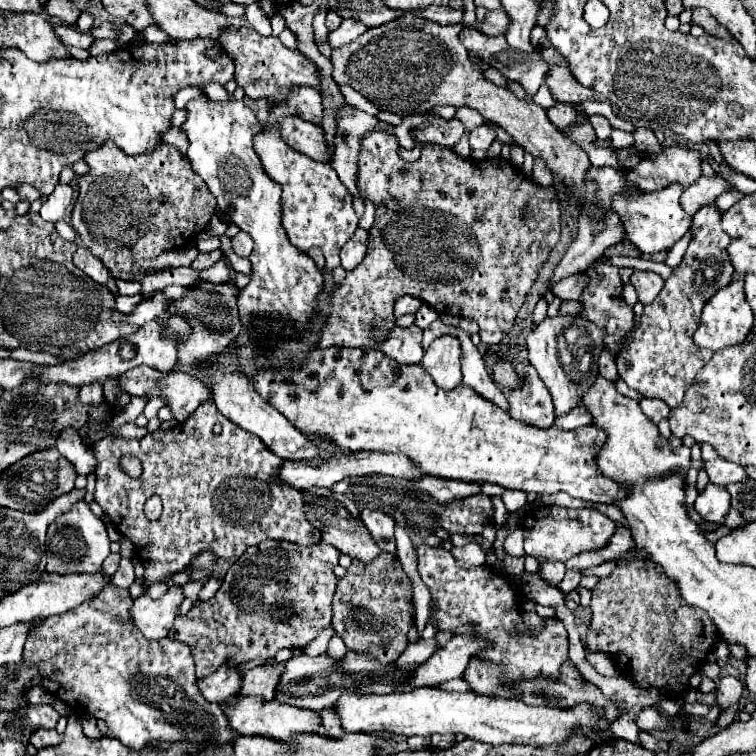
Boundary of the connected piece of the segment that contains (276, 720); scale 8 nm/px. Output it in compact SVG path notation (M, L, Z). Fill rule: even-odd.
M230 696L224 702L220 702L230 728L234 732L240 732L244 736L270 736L276 740L288 740L296 734L306 734L306 732L316 732L320 730L320 714L312 710L302 710L294 708L288 704L280 704L278 700L264 700L262 696Z

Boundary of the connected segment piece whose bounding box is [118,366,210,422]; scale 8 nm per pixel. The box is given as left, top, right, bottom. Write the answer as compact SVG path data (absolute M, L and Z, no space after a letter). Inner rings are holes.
M138 366L138 368L132 368L130 372L124 372L120 378L120 388L132 396L164 396L168 398L168 406L174 414L174 418L178 422L184 422L202 402L210 400L210 390L206 388L204 382L200 382L198 378L190 376L190 374L182 374L182 372L158 372L154 368L148 368L148 366Z

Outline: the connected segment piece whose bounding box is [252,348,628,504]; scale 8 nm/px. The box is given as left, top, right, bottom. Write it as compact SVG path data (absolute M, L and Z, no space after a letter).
M318 348L300 370L260 370L252 382L256 392L298 430L326 434L336 440L344 452L400 452L432 476L462 482L492 482L526 494L566 492L574 498L600 504L614 504L628 496L626 488L604 476L596 466L596 456L606 442L604 430L596 426L576 430L560 430L558 426L538 428L518 422L496 404L490 404L490 400L478 396L472 388L458 384L458 388L446 392L434 384L432 376L420 364L398 364L382 354L380 348Z

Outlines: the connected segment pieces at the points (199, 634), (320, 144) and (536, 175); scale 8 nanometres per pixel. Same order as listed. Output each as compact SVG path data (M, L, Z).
M268 540L266 544L248 548L248 552L242 554L226 572L220 590L210 600L196 602L188 614L176 620L170 638L190 646L198 678L206 678L208 674L216 672L222 662L242 664L252 658L272 660L274 654L282 648L294 650L294 642L310 642L316 638L320 630L330 626L332 620L330 606L336 590L336 576L332 570L338 564L338 556L340 552L326 542L298 546Z
M286 116L286 120L282 120L282 140L312 160L330 162L328 142L324 138L324 130L318 124L308 124L296 116Z
M534 160L534 166L532 166L532 180L536 184L552 184L552 172L546 168L546 164L542 160Z

